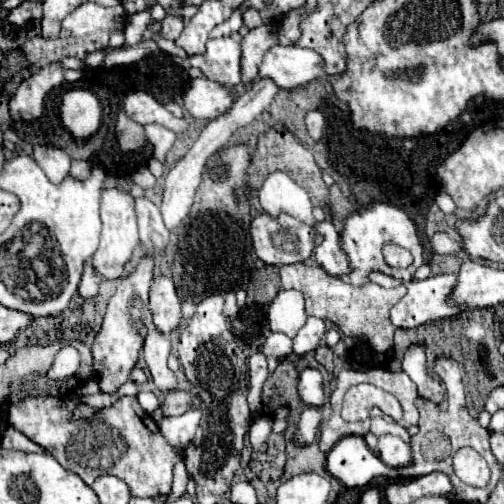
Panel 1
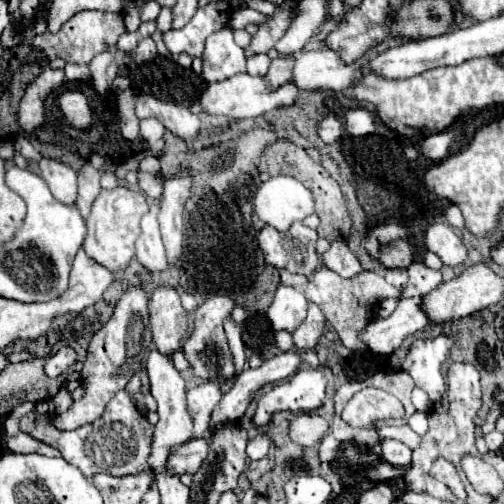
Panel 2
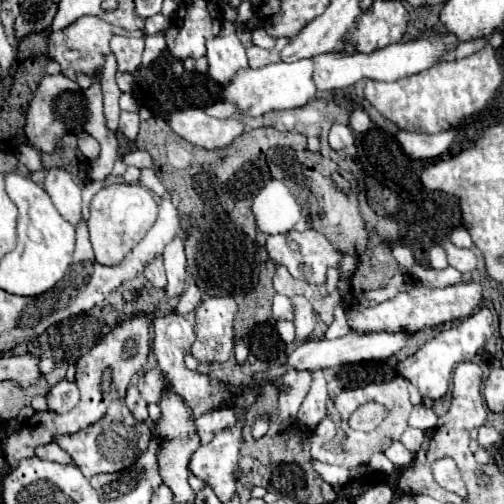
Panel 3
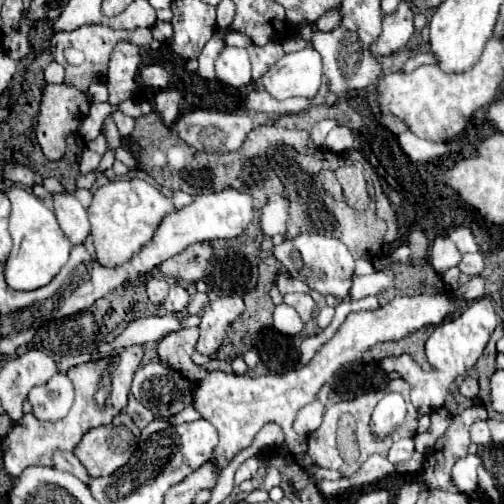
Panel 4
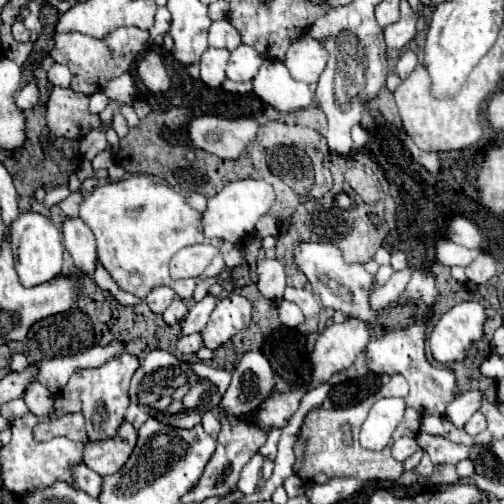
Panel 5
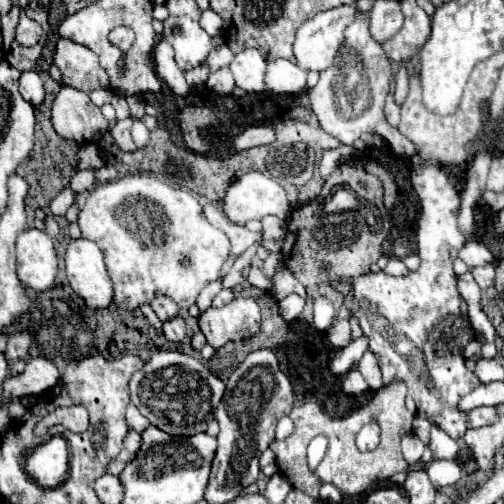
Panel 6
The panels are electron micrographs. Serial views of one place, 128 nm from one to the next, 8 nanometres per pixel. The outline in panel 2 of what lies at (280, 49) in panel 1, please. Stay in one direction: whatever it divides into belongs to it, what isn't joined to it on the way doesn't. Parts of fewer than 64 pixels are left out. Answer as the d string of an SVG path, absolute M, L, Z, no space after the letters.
M274 48L268 52L270 60L292 56L292 84L300 90L344 90L358 80L352 66L344 64L332 50L300 50L294 54L282 54Z

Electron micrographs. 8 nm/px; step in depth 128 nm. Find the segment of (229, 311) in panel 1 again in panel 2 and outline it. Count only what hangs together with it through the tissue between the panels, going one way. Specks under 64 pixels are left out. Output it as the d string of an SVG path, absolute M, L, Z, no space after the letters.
M232 316L224 322L224 332L226 332L226 338L228 338L230 350L232 350L232 354L234 354L236 374L240 374L240 372L244 370L246 356L244 356L244 344L242 344L242 338L240 338L240 328L238 328L238 324L234 322L234 318L232 318Z

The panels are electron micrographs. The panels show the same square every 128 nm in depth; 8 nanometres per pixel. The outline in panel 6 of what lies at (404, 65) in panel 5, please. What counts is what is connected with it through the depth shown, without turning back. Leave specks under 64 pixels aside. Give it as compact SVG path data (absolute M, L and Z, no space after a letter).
M402 64L398 68L398 72L394 74L394 82L396 82L396 90L394 90L394 96L396 96L396 102L402 104L406 92L408 92L408 68Z

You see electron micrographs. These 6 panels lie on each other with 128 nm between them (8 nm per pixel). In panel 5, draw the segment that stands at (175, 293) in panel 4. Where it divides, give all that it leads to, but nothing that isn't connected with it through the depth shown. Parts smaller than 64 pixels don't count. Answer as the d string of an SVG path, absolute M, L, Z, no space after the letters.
M178 296L172 300L172 304L166 308L166 312L164 312L164 322L166 324L170 324L170 326L174 326L174 324L180 324L182 322L182 318L188 314L188 306L186 306L186 302L184 300L180 300Z

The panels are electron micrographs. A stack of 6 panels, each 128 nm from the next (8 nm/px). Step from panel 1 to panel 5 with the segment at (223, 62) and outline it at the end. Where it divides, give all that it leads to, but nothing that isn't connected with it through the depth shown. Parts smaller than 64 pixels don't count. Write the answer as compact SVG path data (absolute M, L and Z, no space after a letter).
M240 44L236 50L230 52L230 60L226 66L226 78L234 82L252 80L262 64L262 56L246 44Z

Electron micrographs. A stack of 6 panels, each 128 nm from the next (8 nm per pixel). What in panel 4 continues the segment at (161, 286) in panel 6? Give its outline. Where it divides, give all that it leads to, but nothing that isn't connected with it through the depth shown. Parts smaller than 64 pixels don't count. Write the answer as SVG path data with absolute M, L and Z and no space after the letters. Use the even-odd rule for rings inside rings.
M140 178L114 180L114 182L108 182L106 186L100 186L94 192L94 200L88 208L96 260L102 266L110 266L110 268L128 262L152 238L164 214L172 210L174 210L174 204L170 202L170 198L164 196L146 180L140 180ZM194 244L182 254L166 260L160 270L164 276L170 276L178 282L198 282L204 276L208 260L212 256L212 248L208 244Z

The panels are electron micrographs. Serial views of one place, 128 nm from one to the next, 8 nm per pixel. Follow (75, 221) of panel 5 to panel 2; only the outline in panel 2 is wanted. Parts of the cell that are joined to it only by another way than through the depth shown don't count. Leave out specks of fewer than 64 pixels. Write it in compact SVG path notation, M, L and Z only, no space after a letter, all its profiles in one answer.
M42 158L40 174L46 180L46 184L56 200L60 200L64 204L76 202L76 172L70 166L66 166L60 160Z

